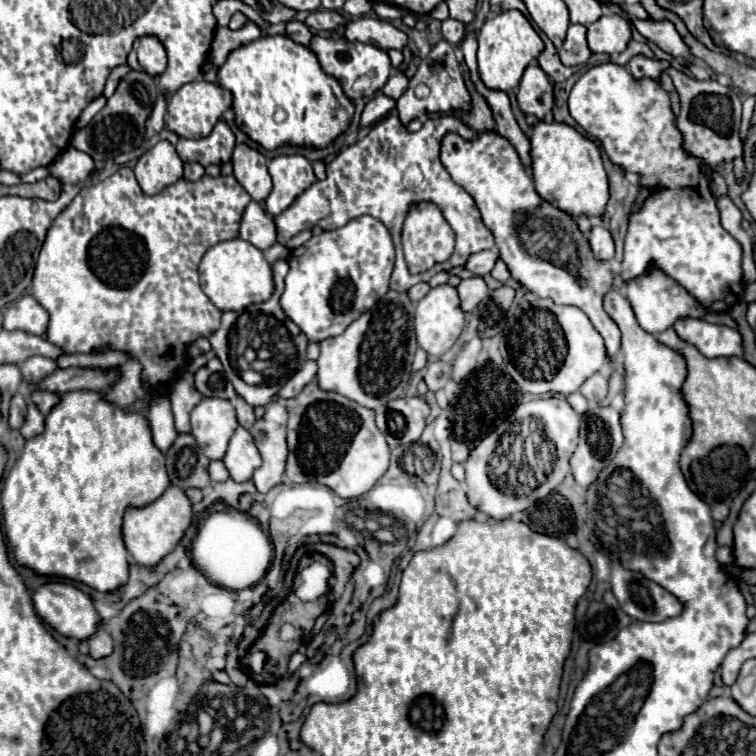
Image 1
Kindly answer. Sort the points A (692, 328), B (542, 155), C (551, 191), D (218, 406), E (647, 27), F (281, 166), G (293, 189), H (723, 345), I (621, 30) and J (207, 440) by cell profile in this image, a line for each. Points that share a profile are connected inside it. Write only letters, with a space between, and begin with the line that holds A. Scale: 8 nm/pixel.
A H
B C
D J
E
F G
I

